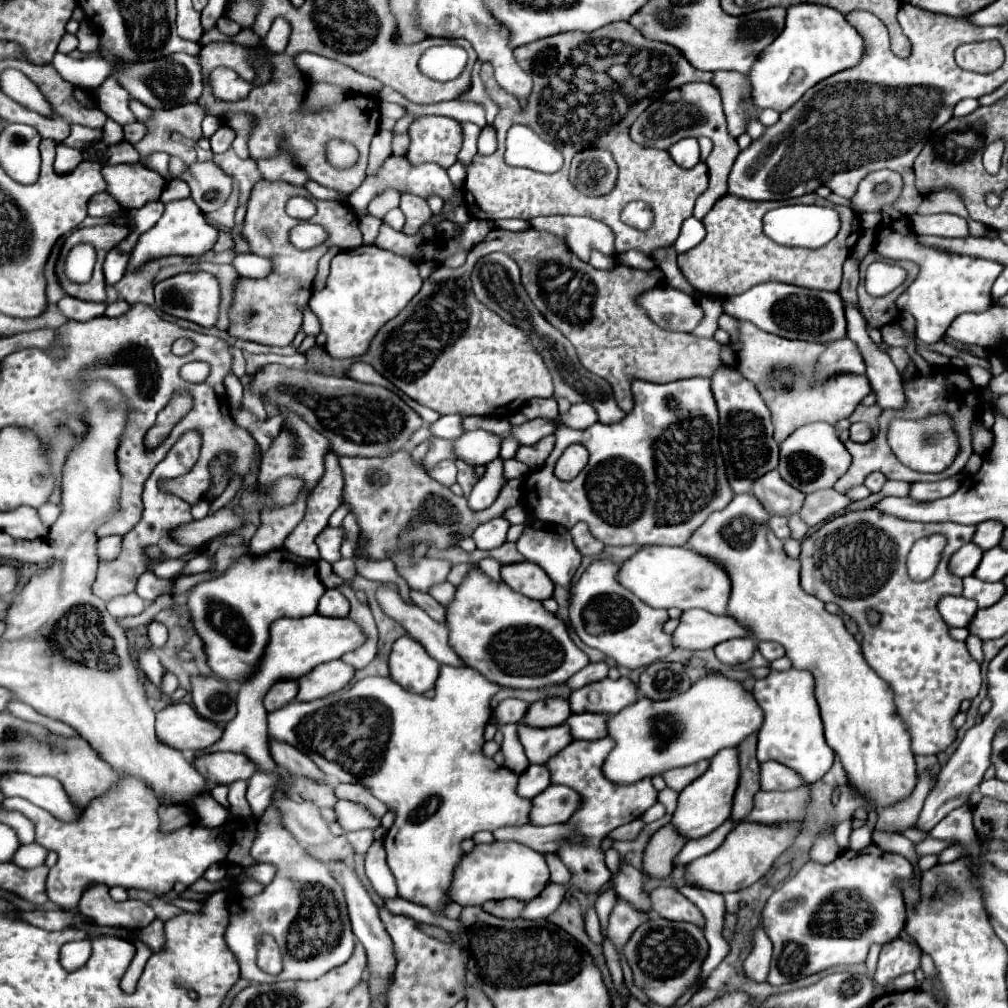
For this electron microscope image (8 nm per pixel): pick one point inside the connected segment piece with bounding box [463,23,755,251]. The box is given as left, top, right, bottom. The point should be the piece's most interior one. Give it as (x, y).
(588, 88)

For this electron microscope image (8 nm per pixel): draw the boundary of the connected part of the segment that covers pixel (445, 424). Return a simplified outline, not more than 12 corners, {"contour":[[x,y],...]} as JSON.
{"contour":[[461,413],[431,423],[431,433],[457,439],[465,433]]}

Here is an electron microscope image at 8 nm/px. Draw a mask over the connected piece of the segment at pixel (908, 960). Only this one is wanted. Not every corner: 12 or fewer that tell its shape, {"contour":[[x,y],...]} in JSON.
{"contour":[[893,939],[881,947],[875,979],[881,987],[921,967],[921,949]]}

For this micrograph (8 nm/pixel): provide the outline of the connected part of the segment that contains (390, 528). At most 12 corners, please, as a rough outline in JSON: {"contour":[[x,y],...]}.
{"contour":[[405,449],[341,457],[363,553],[427,539],[451,547],[521,503],[511,479],[489,509],[435,481]]}

